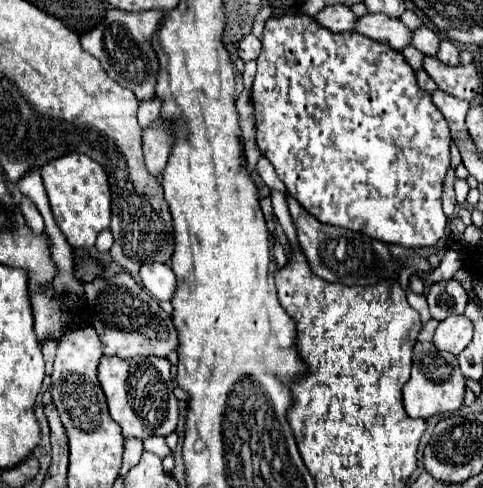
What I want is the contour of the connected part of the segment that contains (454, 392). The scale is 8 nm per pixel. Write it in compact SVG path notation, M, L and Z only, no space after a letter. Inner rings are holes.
M417 342L413 356L411 378L403 388L403 406L409 418L431 418L435 414L455 412L461 408L465 394L465 378L459 370L457 356L449 356L447 352L439 352L431 342Z

